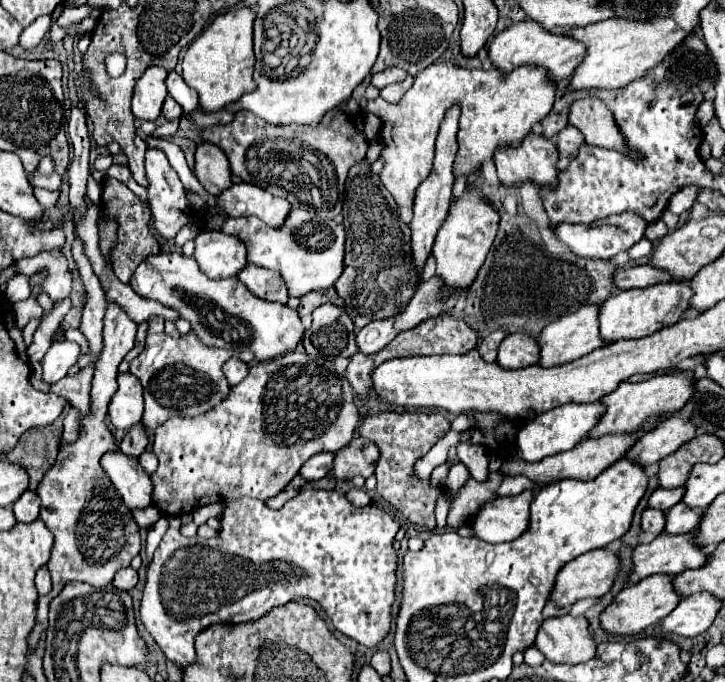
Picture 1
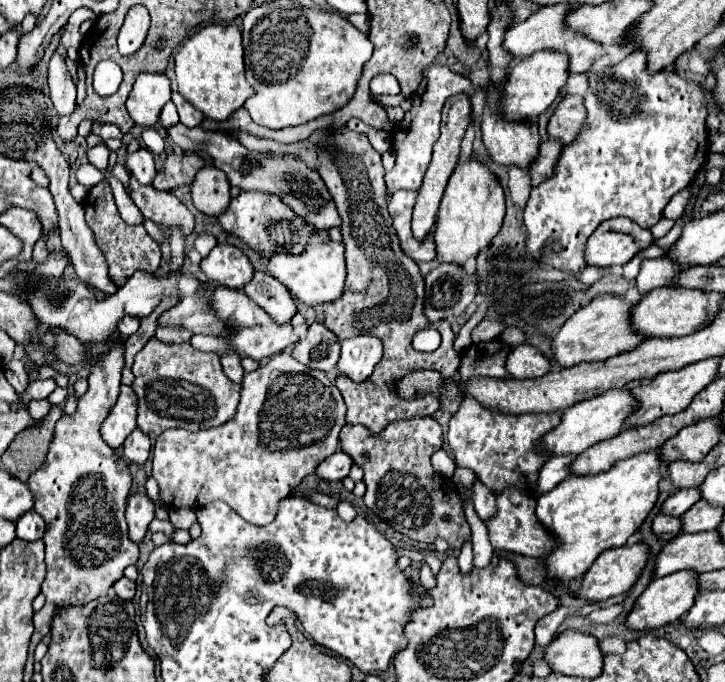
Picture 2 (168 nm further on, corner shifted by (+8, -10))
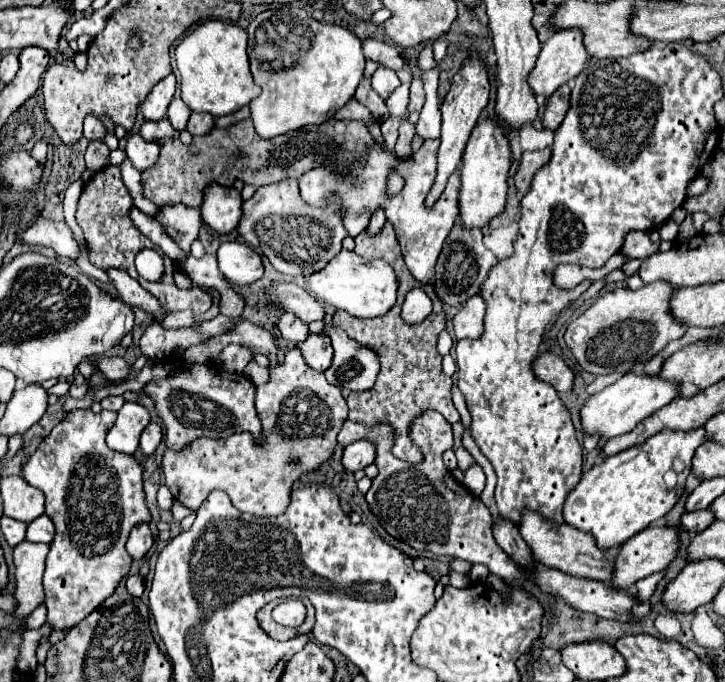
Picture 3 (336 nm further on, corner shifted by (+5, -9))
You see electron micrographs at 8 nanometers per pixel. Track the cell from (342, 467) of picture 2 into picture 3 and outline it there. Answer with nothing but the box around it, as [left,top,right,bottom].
[341,441,375,471]

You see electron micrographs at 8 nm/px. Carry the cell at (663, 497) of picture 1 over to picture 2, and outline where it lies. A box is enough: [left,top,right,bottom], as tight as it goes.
[662,488,700,516]

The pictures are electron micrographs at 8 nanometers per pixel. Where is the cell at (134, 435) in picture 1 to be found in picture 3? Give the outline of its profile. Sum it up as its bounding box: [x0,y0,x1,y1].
[139,421,163,457]

